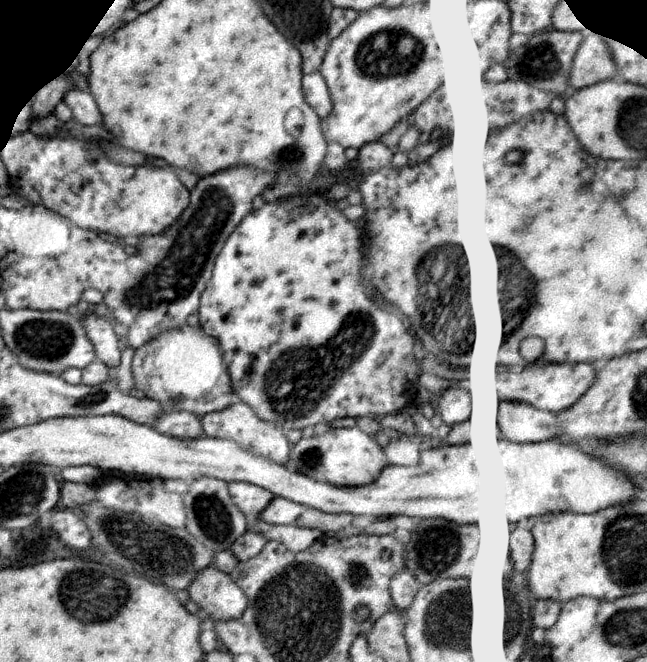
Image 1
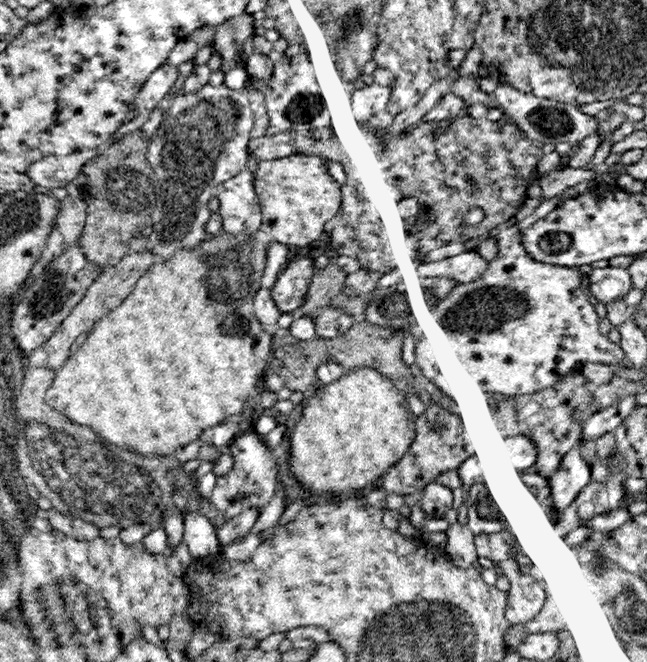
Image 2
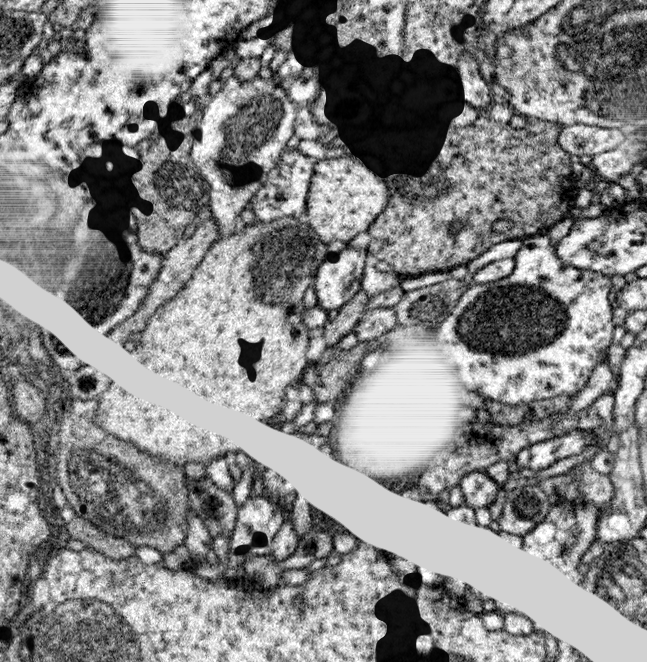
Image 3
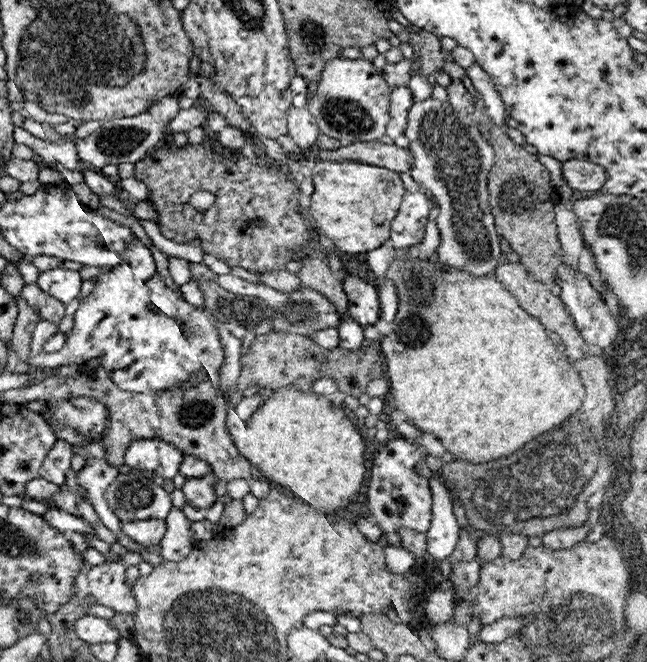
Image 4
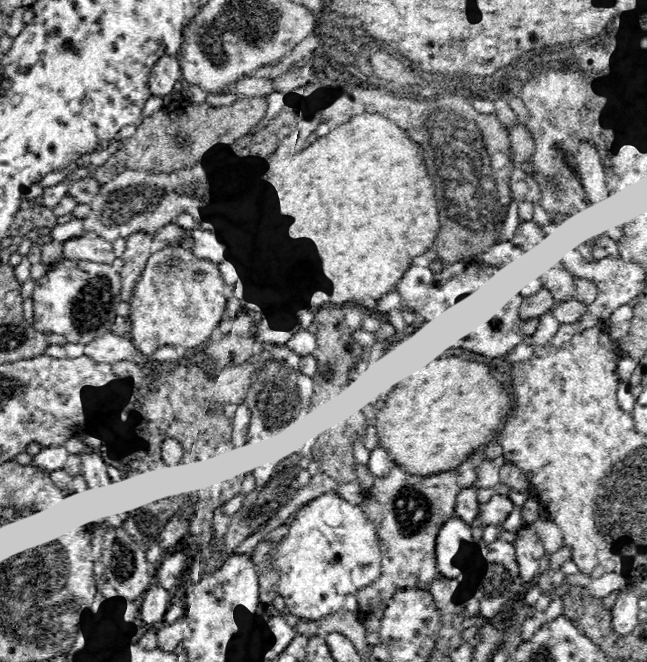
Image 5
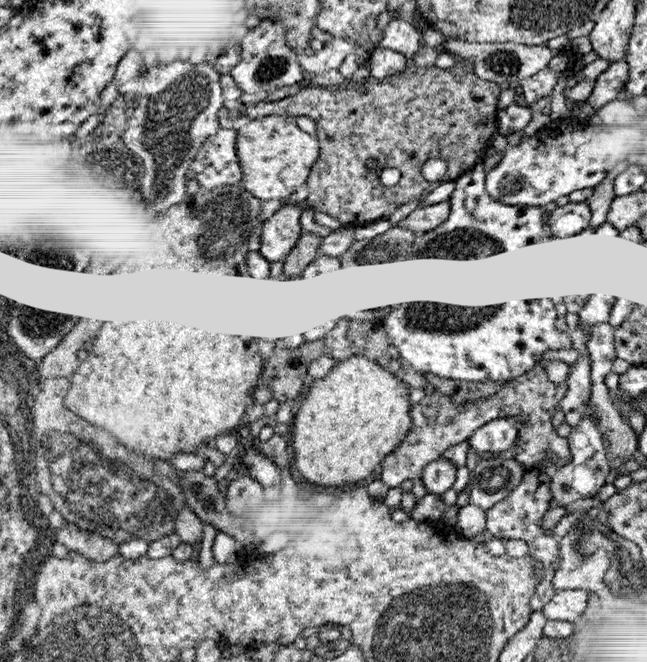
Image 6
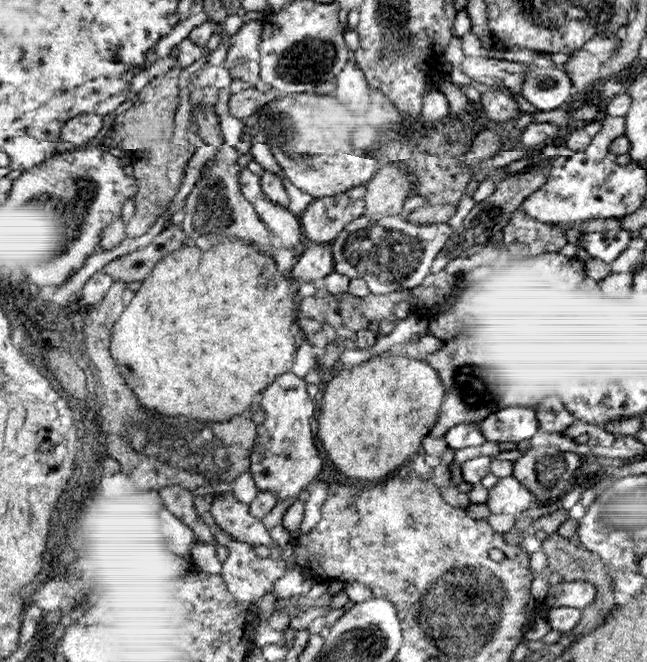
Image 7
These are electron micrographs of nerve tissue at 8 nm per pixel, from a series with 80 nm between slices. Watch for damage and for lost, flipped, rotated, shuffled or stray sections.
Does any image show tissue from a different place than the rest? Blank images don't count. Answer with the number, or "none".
1

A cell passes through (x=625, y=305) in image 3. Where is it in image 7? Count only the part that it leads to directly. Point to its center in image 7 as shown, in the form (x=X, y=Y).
(x=603, y=246)

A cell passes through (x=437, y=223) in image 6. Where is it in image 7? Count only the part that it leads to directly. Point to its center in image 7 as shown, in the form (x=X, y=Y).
(x=391, y=254)

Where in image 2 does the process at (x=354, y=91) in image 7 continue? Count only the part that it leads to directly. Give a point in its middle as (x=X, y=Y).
(x=372, y=99)

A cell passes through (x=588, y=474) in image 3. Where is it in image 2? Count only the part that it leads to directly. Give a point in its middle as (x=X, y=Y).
(x=443, y=440)

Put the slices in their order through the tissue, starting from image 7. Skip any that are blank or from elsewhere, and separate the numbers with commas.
7, 5, 4, 2, 6, 3

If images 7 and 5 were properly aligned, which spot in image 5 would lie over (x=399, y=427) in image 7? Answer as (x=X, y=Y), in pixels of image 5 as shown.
(x=461, y=429)

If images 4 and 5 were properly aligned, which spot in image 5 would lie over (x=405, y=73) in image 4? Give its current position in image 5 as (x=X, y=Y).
(x=51, y=250)

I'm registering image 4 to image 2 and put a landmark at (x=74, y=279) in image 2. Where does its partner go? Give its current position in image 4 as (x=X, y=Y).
(x=564, y=282)

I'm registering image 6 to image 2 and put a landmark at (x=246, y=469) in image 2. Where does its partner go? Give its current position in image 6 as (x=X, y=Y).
(x=253, y=477)

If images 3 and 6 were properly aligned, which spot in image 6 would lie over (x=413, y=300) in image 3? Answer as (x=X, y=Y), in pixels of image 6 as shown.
(x=357, y=251)

